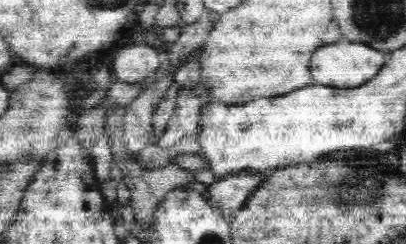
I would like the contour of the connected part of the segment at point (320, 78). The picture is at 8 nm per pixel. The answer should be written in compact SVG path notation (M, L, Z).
M342 39L342 43L329 43L314 51L310 71L314 84L332 87L356 87L370 81L386 59L386 52L375 50L366 43Z

